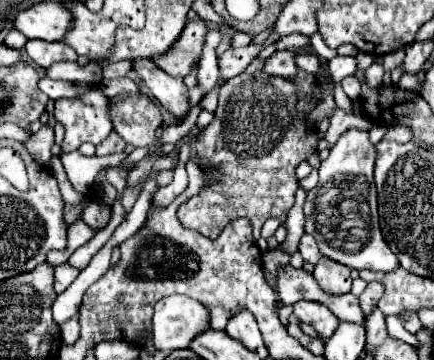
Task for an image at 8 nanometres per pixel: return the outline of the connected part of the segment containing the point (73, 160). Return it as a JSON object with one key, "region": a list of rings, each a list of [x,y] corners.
{"region":[[[71,151],[71,153],[63,153],[61,161],[63,161],[63,167],[65,167],[67,177],[73,183],[73,187],[81,195],[87,195],[87,193],[91,193],[93,181],[103,167],[119,166],[127,156],[127,153],[120,152],[103,157],[85,157],[79,151]]]}

